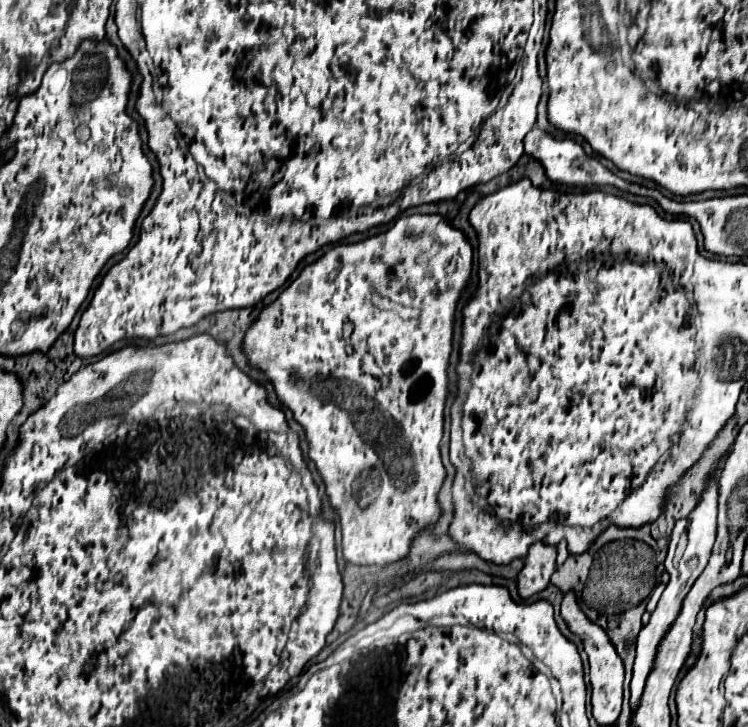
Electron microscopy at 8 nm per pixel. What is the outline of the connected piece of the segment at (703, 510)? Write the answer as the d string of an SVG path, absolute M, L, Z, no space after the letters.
M727 450L727 454L723 454L715 466L715 470L709 474L707 478L707 484L705 484L705 490L701 492L699 500L697 500L697 506L695 510L687 516L687 518L681 518L675 522L675 528L671 532L671 542L669 542L669 552L667 552L667 558L665 558L665 570L669 572L671 580L655 608L655 612L651 614L651 620L647 622L647 626L643 626L643 630L639 632L639 638L637 638L637 658L635 658L635 666L633 666L633 680L631 680L631 708L635 710L637 708L637 702L639 702L639 696L643 692L643 684L645 684L645 678L649 674L649 670L653 668L653 660L655 660L655 650L657 650L657 644L659 640L663 638L663 634L669 630L671 622L677 618L679 614L679 608L681 608L681 602L683 598L687 596L689 588L693 586L693 582L697 580L697 576L703 572L703 568L707 566L707 560L711 556L711 548L713 548L713 542L715 542L715 528L717 528L717 506L719 506L719 476L725 468L725 460L727 456L731 454L731 450Z

